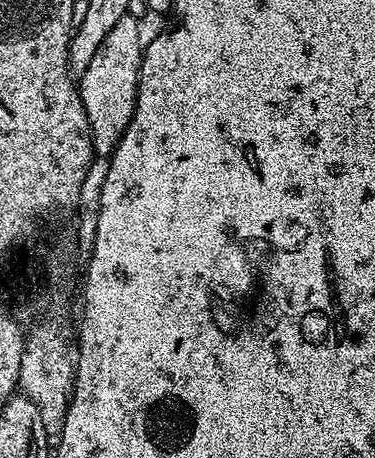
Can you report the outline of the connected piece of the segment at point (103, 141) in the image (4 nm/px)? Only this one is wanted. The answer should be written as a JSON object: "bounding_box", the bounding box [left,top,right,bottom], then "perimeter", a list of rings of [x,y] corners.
{"bounding_box":[78,16,142,154],"perimeter":[[[125,16],[106,34],[104,45],[98,50],[100,62],[90,61],[86,74],[79,77],[78,87],[88,121],[92,127],[92,147],[97,153],[111,154],[122,138],[136,109],[136,91],[140,77],[142,40],[138,36],[137,21]]]}

